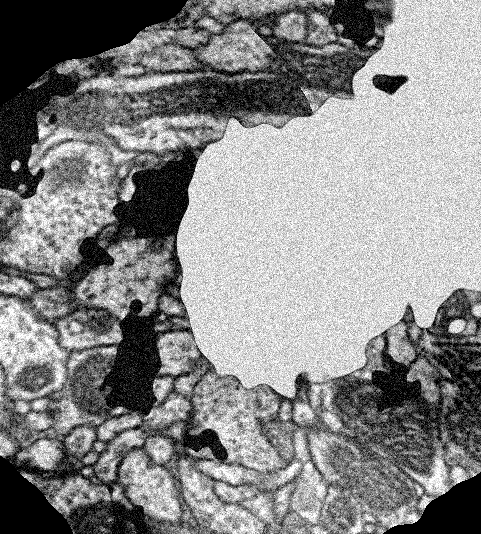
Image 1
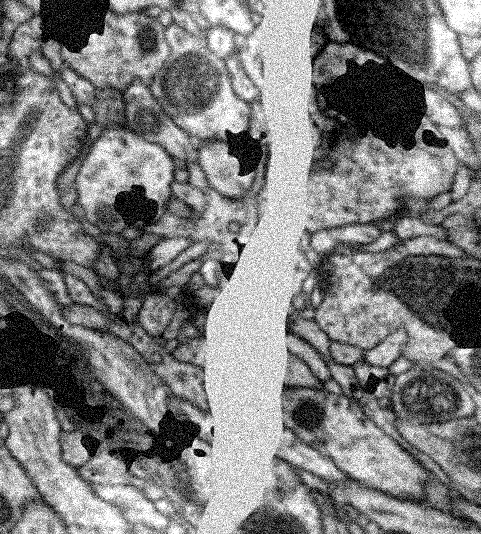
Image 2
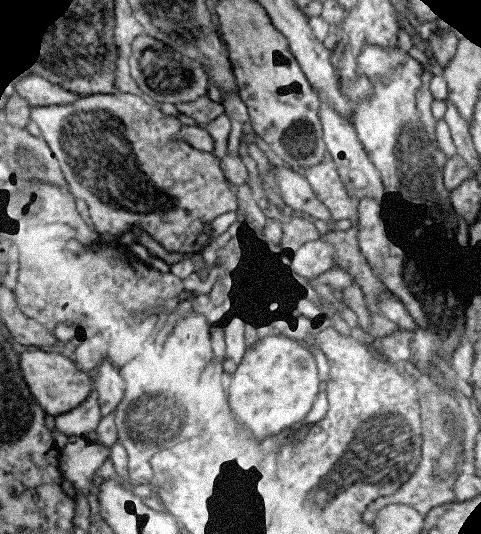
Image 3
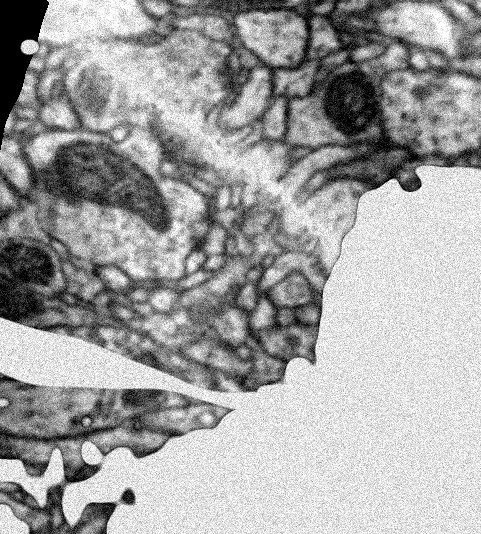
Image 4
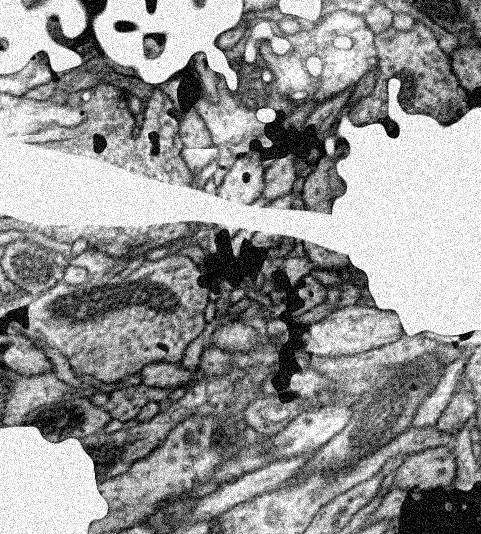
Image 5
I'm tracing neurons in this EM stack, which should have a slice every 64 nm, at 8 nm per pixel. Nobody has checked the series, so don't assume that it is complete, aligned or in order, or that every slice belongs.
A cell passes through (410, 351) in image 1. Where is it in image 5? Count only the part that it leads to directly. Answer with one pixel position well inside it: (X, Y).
(159, 374)

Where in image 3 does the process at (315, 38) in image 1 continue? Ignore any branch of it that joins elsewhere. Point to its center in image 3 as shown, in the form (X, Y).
(455, 170)

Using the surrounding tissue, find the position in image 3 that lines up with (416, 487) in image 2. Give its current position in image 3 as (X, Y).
(242, 15)

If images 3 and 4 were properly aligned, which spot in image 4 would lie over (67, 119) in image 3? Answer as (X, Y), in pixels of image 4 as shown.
(36, 160)

